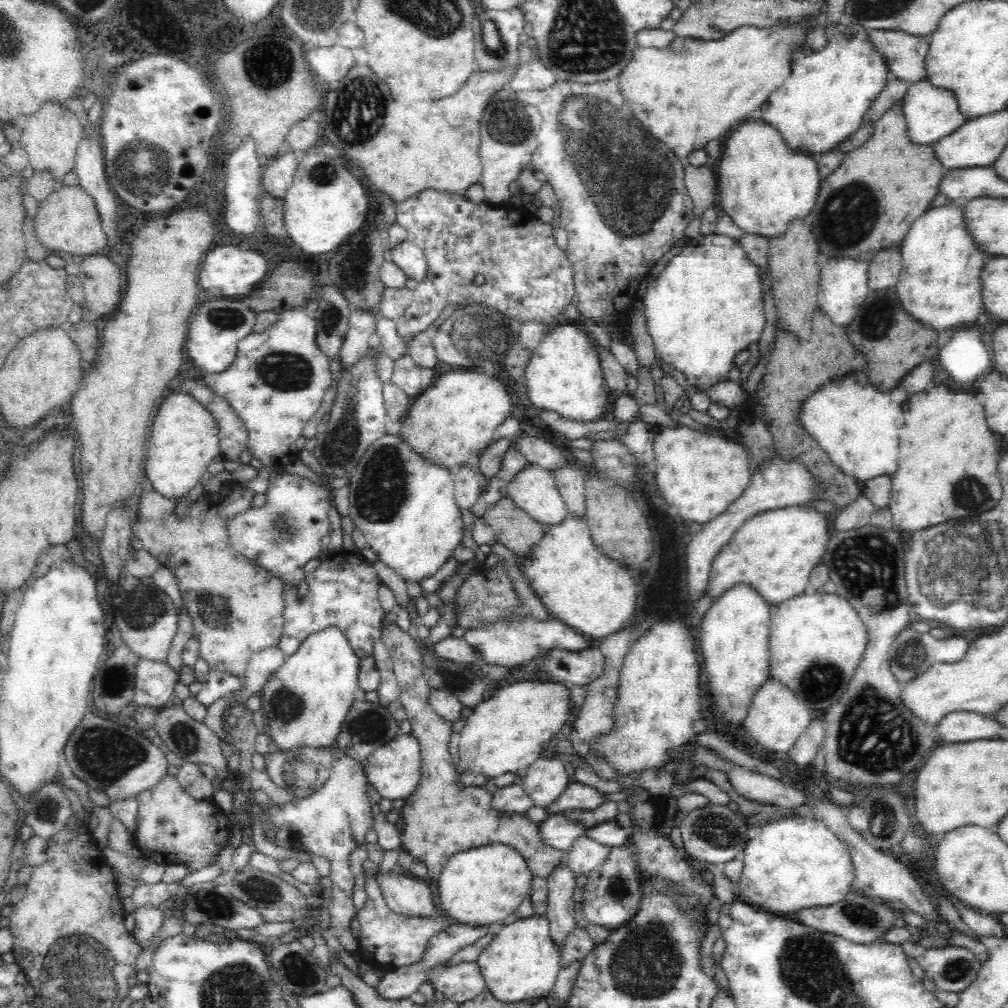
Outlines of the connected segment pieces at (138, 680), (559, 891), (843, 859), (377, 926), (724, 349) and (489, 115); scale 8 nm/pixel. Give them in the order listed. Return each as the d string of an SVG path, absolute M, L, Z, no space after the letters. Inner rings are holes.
M138 659L135 672L134 702L138 706L161 708L174 701L178 673L166 661Z
M564 862L545 879L548 896L544 915L549 922L551 939L559 950L564 947L568 935L578 924L574 920L575 877L570 867Z
M790 816L758 826L760 834L750 839L742 852L743 871L736 885L737 898L772 915L795 918L799 911L825 907L844 900L855 879L855 868L848 847L818 819Z
M365 871L363 878L367 901L362 908L357 910L359 948L355 955L373 968L382 968L384 973L392 972L396 968L408 967L410 964L420 963L425 956L430 938L437 932L442 932L444 928L448 928L451 921L444 914L437 912L429 917L402 916L392 912L386 904L375 875Z
M700 233L693 239L689 238L684 244L682 251L667 262L667 266L656 278L652 278L648 282L647 291L641 298L644 304L643 313L647 320L648 332L656 348L656 360L670 364L670 366L674 366L676 370L680 370L680 372L686 376L686 382L688 382L690 386L694 386L696 390L710 390L710 388L718 384L718 382L728 379L728 372L730 372L730 369L734 365L734 356L737 355L737 352L747 349L752 342L757 342L764 328L764 293L762 293L760 270L758 266L754 265L754 263L746 257L746 252L737 241L738 240L727 235L717 233L707 235Z
M500 90L492 96L481 119L481 146L479 156L482 174L479 182L485 192L485 202L494 207L509 205L510 184L522 170L529 168L538 142L536 132L542 123L542 115L536 107L518 100L516 92Z

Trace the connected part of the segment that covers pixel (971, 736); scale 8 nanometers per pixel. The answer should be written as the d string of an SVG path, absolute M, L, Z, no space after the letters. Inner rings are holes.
M950 712L936 726L936 739L946 742L970 742L1004 738L1002 726L996 719L977 712Z

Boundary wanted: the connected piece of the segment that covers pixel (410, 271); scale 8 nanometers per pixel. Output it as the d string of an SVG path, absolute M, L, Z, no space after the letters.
M402 240L392 249L387 251L387 259L394 261L394 264L406 273L408 278L422 282L428 274L426 255L424 251L408 240Z

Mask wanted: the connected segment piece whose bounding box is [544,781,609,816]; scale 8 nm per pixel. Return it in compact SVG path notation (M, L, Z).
M576 781L569 784L556 803L544 810L548 816L560 814L564 809L594 810L608 801L598 789Z

